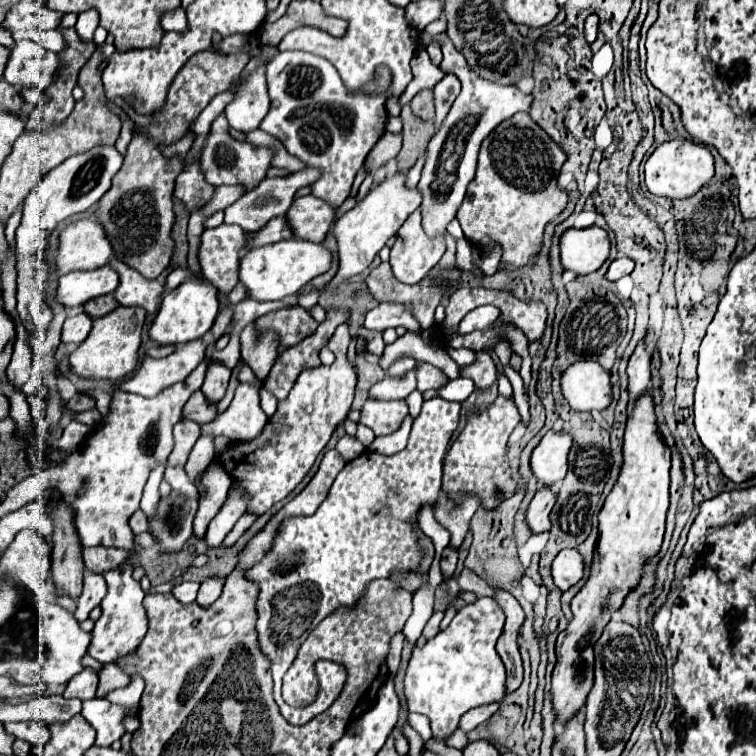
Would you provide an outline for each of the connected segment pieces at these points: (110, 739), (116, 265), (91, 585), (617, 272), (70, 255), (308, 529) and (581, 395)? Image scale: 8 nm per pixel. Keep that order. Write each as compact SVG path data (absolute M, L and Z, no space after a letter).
M91 698L91 700L83 702L81 714L97 730L95 746L111 746L125 732L123 724L121 724L121 718L127 716L127 714L133 716L135 710L125 710L125 708L117 706L117 704L107 702L105 698Z
M111 258L109 266L119 274L119 286L113 292L115 298L117 298L117 302L123 304L123 306L141 306L141 308L145 308L153 316L157 312L157 308L159 308L157 300L159 300L159 296L163 292L165 276L173 268L167 268L155 280L147 280L137 270L129 268L127 264L121 264L117 258Z
M85 570L83 574L85 586L83 586L83 596L77 600L77 612L75 618L81 622L85 618L89 618L89 612L99 606L103 602L103 598L107 596L107 582L103 574L95 574Z
M617 258L617 260L611 262L605 278L607 278L609 282L617 282L619 278L631 274L631 272L633 272L633 266L635 266L635 264L633 264L629 258Z
M83 218L77 222L71 222L61 234L59 234L59 248L55 252L55 272L57 276L63 276L73 270L95 270L107 264L107 260L113 256L113 248L109 240L105 238L105 232L101 230L101 224L91 218Z
M441 396L425 400L421 414L413 422L405 450L393 456L363 452L347 462L317 512L313 516L285 520L271 552L261 560L261 564L249 570L249 578L261 586L257 600L257 632L263 652L271 658L275 702L279 704L283 717L294 726L307 724L311 718L327 710L345 682L343 666L317 662L315 674L323 674L323 688L317 692L315 702L307 706L289 706L281 698L281 680L291 668L301 642L309 636L309 630L337 606L353 606L367 582L389 578L395 568L417 568L421 552L411 524L421 506L435 506L437 502L443 476L441 460L451 434L459 424L459 414L459 402L449 402Z
M579 360L561 374L561 390L573 410L603 410L611 402L609 374L595 360Z

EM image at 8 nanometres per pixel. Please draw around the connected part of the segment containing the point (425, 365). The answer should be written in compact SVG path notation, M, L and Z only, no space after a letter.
M417 362L415 366L415 376L417 376L417 390L425 392L425 390L437 390L447 378L443 378L443 372L437 370L433 364L429 362Z

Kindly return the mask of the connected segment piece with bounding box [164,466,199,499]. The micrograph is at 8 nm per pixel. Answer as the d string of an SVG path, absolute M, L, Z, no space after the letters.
M177 466L175 468L167 467L164 472L164 479L170 484L172 489L187 498L194 499L199 497L198 490L189 480L184 466Z

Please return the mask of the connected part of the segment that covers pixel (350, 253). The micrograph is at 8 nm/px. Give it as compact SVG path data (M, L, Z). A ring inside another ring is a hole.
M405 174L389 176L379 186L371 188L371 192L353 210L343 214L335 222L333 236L339 248L339 270L333 276L333 280L323 288L323 292L335 292L343 280L361 274L373 262L377 252L387 244L389 236L397 234L401 224L415 208L419 208L419 204L421 204L421 194L415 188L405 186Z

